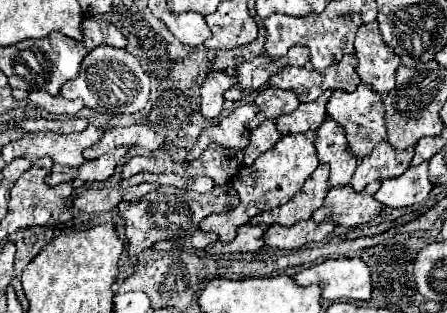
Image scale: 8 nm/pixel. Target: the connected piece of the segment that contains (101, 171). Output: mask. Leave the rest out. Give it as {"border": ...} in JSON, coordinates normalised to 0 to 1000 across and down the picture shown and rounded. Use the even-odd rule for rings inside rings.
{"border":[[[264,470],[246,482],[246,492],[233,492],[213,511],[197,511],[174,537],[174,569],[179,575],[197,575],[197,581],[215,581],[215,575],[237,575],[255,556],[255,537],[266,511],[280,502],[286,473]]]}

